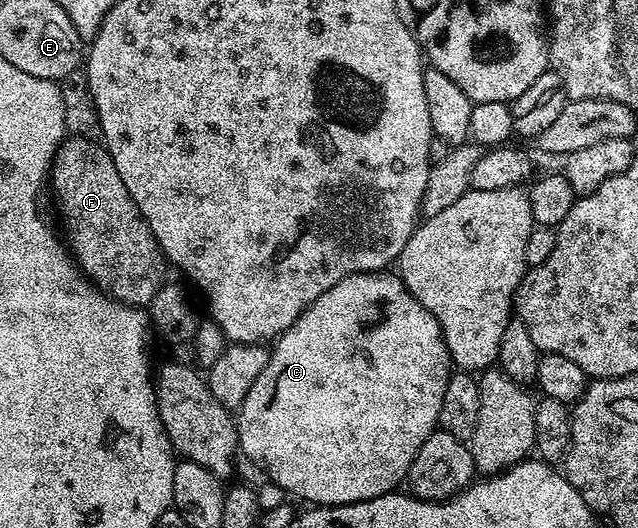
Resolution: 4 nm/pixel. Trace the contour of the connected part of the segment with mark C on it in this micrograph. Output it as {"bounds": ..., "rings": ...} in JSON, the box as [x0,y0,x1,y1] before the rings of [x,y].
{"bounds":[235,271,451,506],"rings":[[[388,271],[360,272],[339,281],[327,294],[323,294],[299,317],[283,335],[277,337],[269,353],[263,374],[255,378],[255,386],[247,390],[241,407],[235,416],[237,442],[242,457],[254,460],[266,473],[268,479],[276,482],[290,497],[310,500],[313,506],[332,506],[334,504],[362,504],[365,500],[379,498],[383,494],[402,487],[411,466],[419,454],[419,446],[427,442],[432,432],[438,431],[439,410],[443,406],[443,394],[451,375],[451,361],[447,342],[441,333],[439,322],[409,293],[400,275],[388,276]]]}

